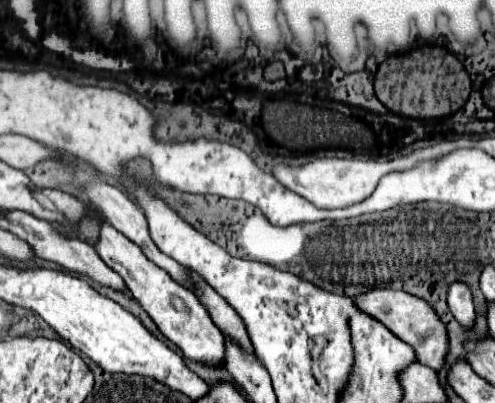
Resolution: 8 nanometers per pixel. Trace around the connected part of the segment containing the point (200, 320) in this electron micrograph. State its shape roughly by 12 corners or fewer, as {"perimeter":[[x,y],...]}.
{"perimeter":[[105,220],[93,248],[183,356],[225,362],[207,310]]}

